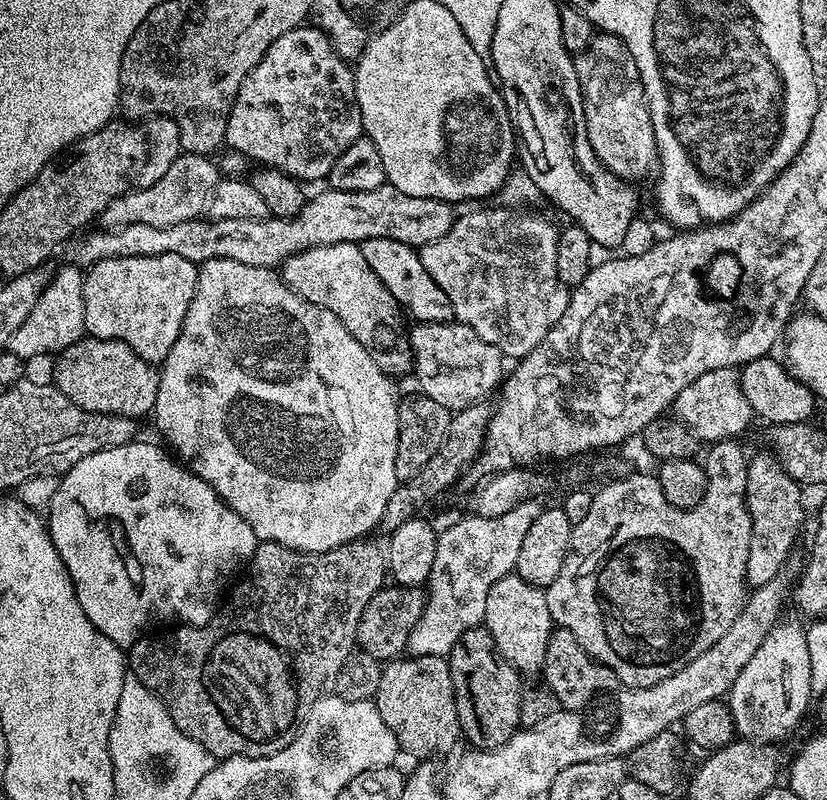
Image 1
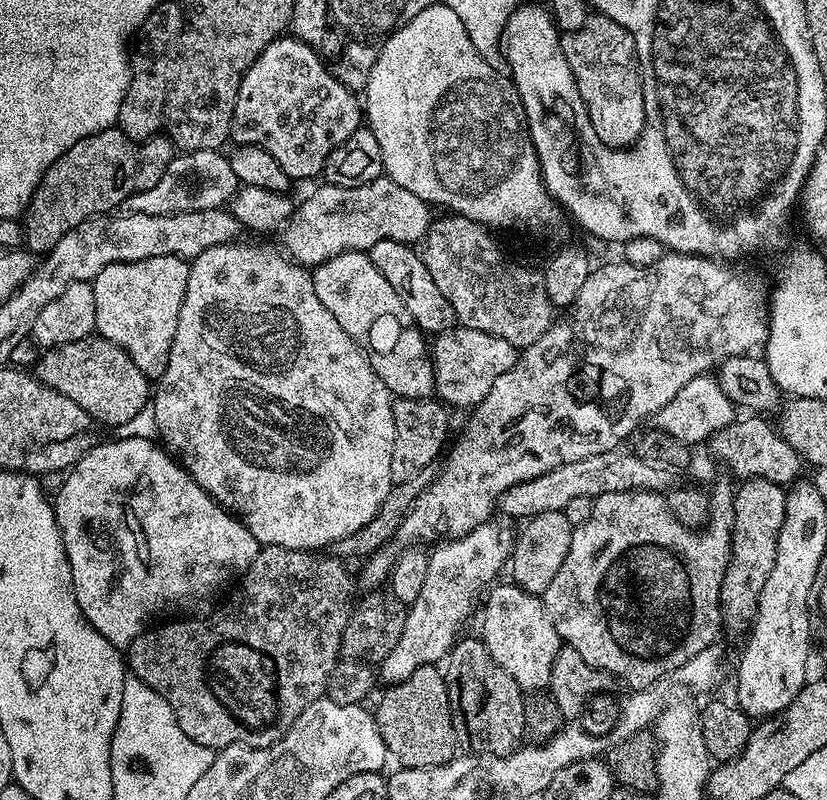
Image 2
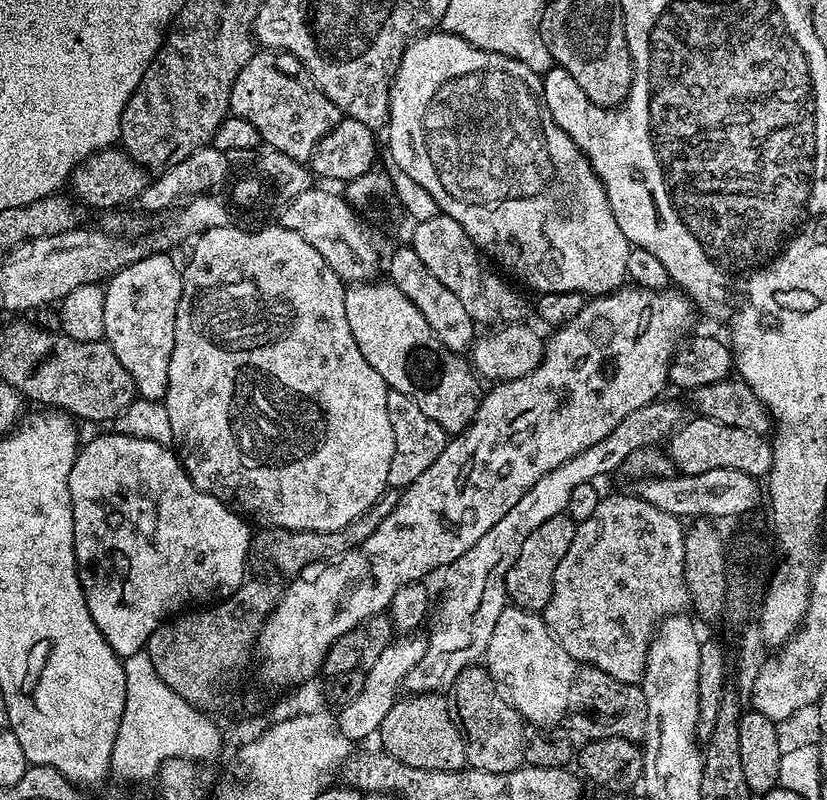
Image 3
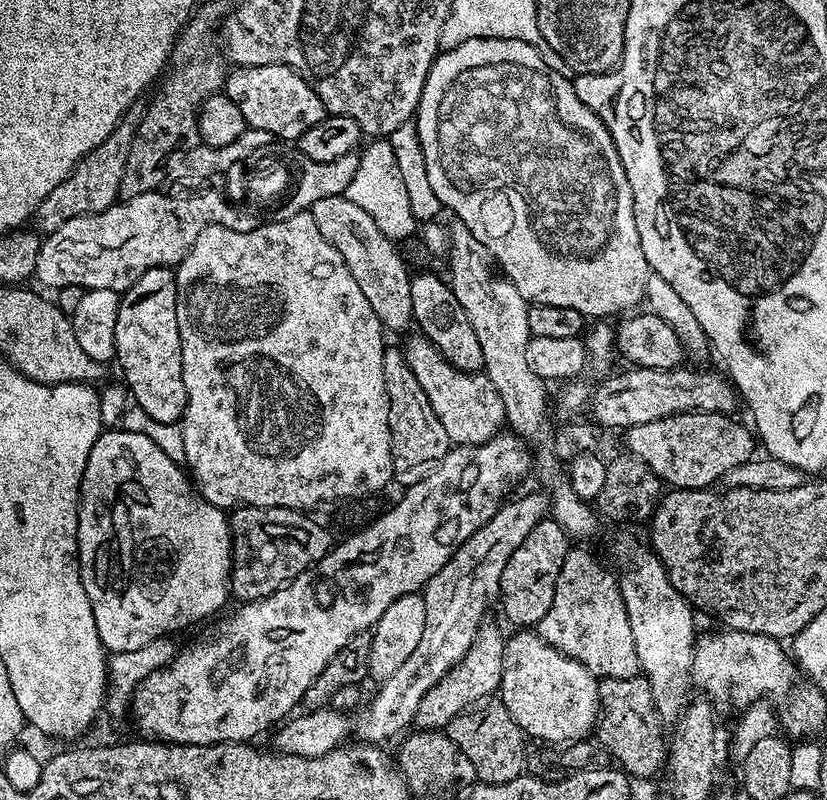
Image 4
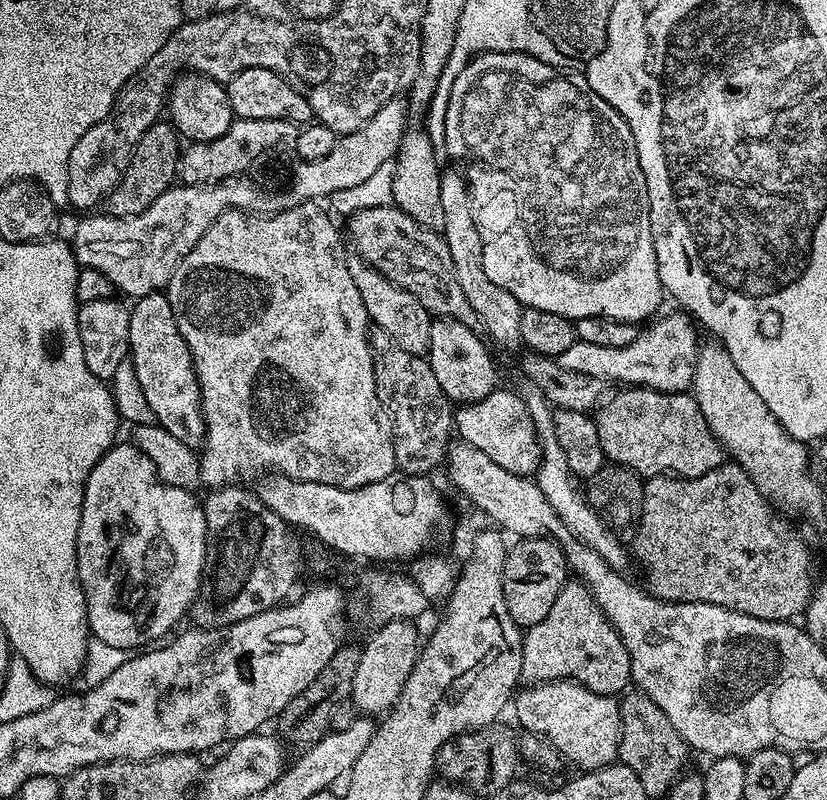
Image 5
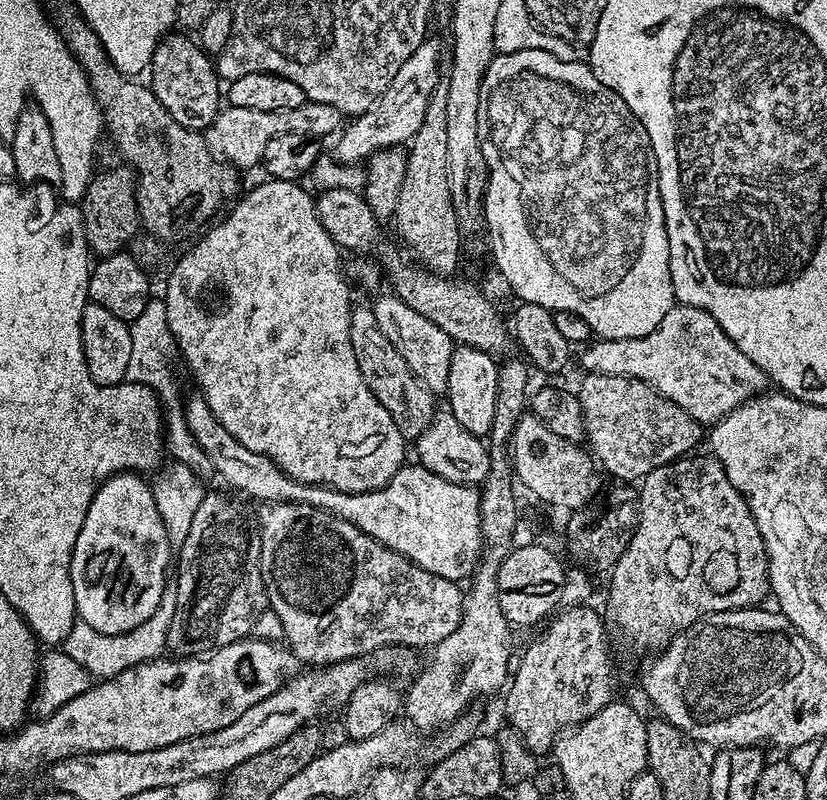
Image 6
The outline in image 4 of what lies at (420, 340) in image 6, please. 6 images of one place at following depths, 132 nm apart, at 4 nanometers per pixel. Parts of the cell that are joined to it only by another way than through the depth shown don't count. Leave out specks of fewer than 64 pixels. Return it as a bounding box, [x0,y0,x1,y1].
[310,195,411,333]

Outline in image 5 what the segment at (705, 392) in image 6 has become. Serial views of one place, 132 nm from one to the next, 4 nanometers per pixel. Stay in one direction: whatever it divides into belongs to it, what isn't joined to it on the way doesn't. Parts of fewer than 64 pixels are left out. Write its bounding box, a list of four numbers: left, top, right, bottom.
[559,310,698,392]

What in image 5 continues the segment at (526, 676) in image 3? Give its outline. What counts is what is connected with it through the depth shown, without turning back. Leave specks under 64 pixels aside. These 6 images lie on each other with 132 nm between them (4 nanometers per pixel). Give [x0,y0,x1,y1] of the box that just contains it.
[515,680,620,769]

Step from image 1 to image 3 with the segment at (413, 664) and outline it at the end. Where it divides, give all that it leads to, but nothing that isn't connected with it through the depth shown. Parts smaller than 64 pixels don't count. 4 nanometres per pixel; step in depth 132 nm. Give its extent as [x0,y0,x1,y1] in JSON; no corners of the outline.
[379,692,467,772]

